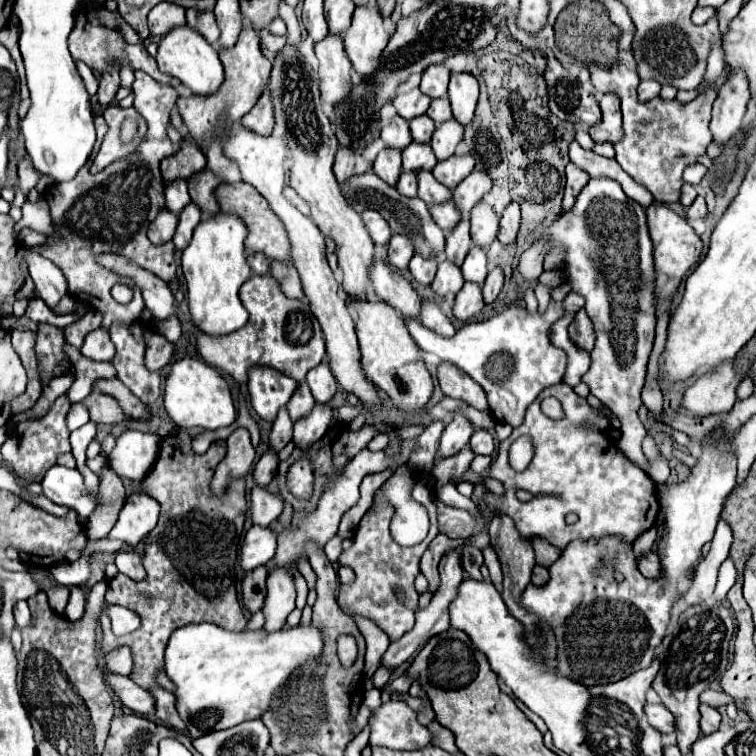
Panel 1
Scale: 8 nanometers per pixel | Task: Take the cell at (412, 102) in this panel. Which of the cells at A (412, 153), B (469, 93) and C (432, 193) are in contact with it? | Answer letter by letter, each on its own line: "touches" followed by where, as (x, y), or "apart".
A: apart
B: apart
C: apart

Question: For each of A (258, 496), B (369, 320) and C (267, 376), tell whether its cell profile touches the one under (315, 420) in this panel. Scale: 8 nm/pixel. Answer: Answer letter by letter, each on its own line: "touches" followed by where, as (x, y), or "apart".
A: apart
B: apart
C: apart

